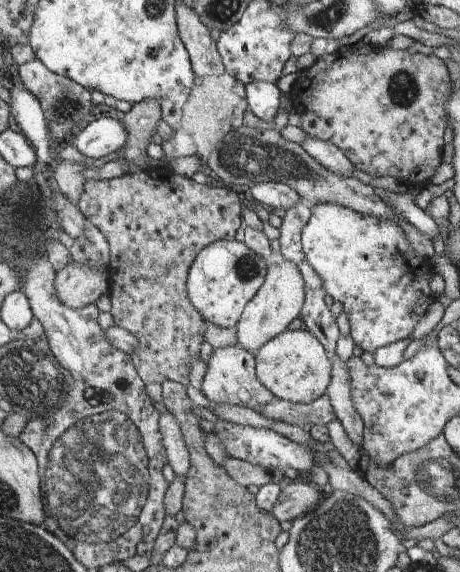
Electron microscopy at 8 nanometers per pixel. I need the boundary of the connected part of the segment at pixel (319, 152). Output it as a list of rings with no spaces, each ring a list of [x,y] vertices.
[[[308,135],[308,138],[302,142],[302,148],[312,157],[316,162],[320,162],[326,170],[338,174],[338,176],[344,176],[344,178],[350,178],[353,175],[354,164],[342,152],[341,148],[330,144],[330,142],[324,142],[320,138],[312,138]]]

